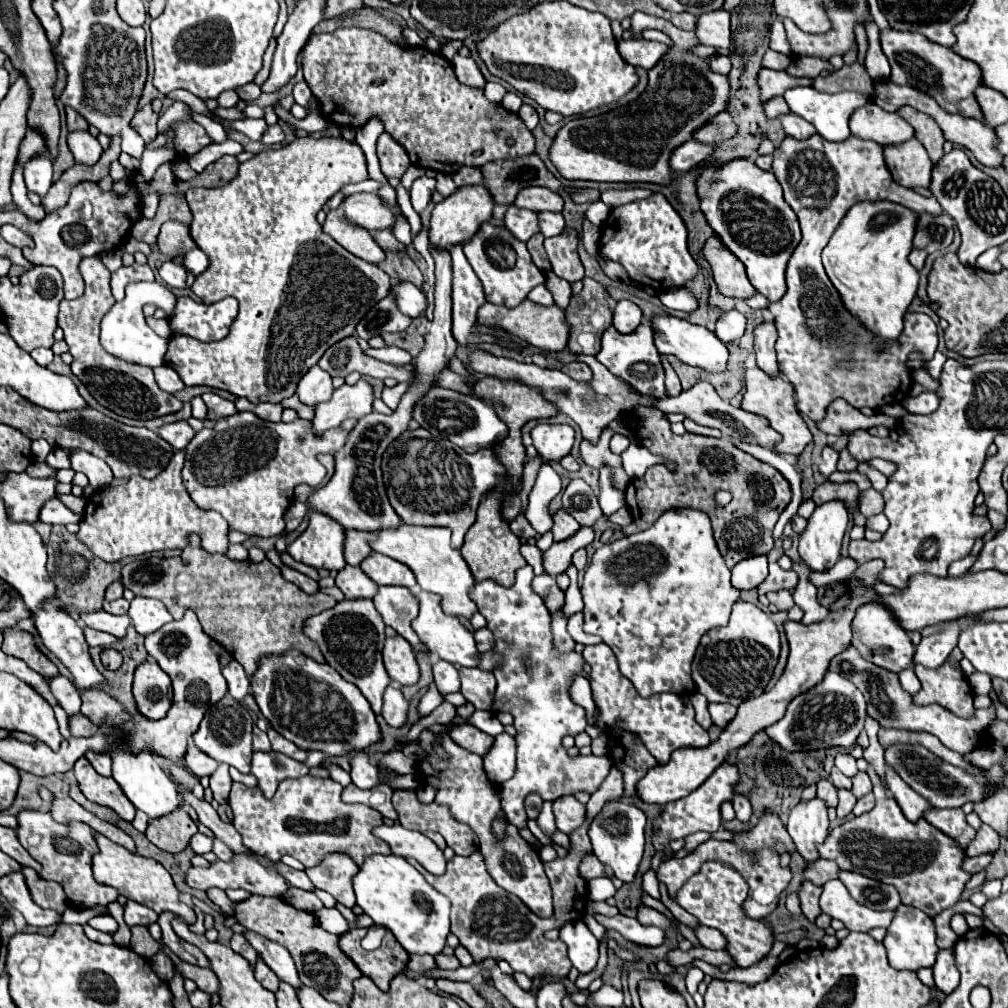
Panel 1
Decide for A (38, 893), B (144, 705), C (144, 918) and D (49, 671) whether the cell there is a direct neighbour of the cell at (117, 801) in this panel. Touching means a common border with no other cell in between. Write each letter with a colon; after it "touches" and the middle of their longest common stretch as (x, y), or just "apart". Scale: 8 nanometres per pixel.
A: apart
B: apart
C: apart
D: apart

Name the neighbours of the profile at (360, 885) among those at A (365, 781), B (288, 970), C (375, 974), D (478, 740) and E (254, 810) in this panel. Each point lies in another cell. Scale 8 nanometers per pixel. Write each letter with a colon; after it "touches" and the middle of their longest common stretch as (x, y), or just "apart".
A: apart
B: apart
C: touches (398, 941)
D: apart
E: touches (375, 854)

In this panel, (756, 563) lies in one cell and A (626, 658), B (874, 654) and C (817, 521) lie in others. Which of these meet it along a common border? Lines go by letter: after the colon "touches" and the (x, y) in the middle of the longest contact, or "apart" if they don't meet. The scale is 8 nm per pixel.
A: touches (732, 583)
B: apart
C: apart

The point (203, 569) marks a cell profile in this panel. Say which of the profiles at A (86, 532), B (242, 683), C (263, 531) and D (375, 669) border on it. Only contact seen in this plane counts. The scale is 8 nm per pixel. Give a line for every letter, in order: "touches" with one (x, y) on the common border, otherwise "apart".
A: touches (201, 546)
B: touches (241, 667)
C: apart
D: touches (310, 637)

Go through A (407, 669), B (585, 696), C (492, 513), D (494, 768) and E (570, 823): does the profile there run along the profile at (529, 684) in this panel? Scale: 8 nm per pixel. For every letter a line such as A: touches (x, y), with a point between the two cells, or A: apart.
A: apart
B: touches (574, 701)
C: touches (502, 585)
D: touches (514, 765)
E: touches (563, 796)

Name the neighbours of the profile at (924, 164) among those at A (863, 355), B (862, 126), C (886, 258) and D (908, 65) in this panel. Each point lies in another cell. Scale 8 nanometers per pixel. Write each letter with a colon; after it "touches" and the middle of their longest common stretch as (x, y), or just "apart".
A: touches (890, 173)
B: touches (898, 143)
C: apart
D: apart

